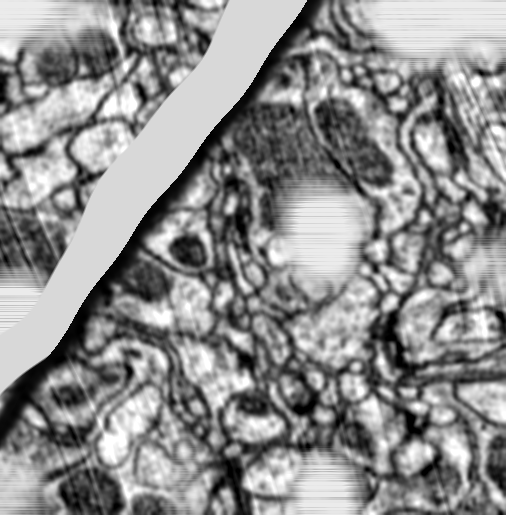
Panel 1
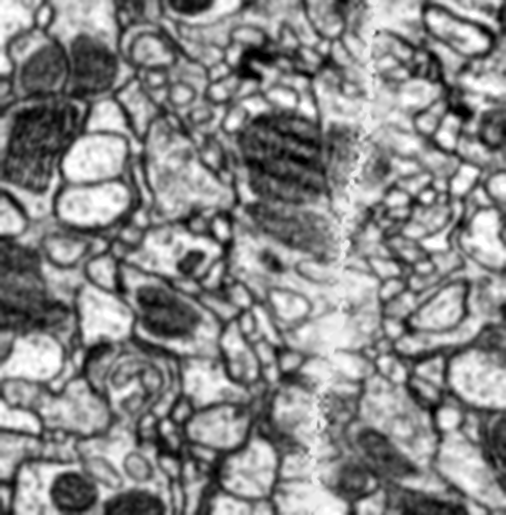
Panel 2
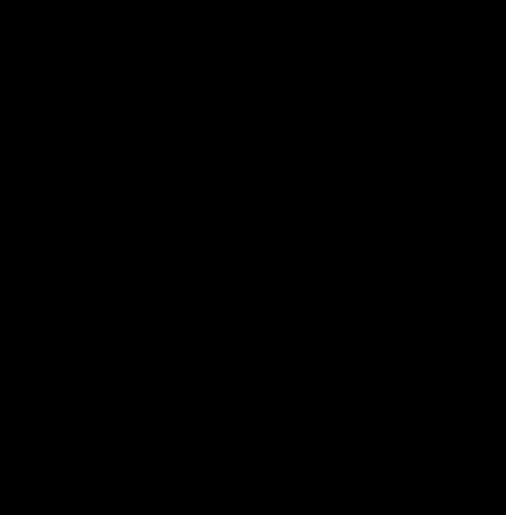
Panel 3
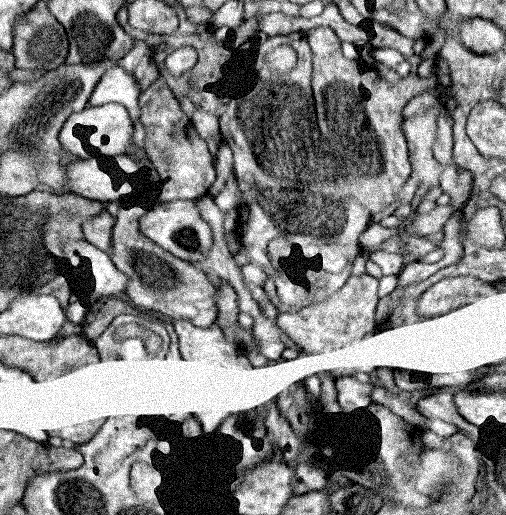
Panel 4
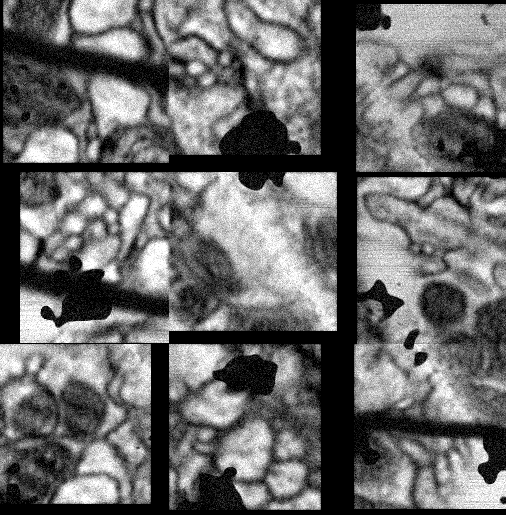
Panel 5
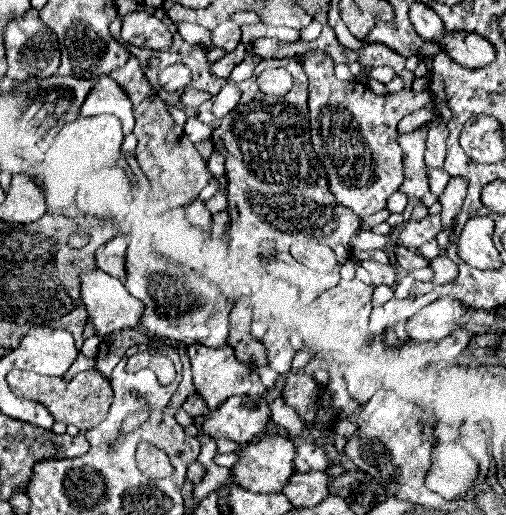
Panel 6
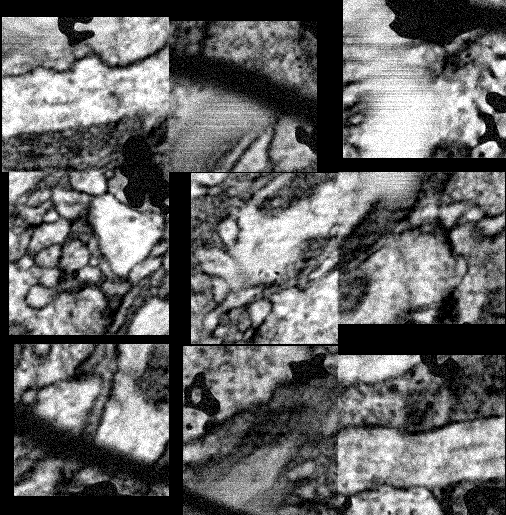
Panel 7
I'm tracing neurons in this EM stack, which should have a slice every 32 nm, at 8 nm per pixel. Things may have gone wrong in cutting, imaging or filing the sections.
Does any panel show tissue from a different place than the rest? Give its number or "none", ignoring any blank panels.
7

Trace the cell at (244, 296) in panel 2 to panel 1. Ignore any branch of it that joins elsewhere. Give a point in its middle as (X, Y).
(257, 276)

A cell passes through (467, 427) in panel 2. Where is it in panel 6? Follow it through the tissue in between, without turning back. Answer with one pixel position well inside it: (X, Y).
(471, 435)

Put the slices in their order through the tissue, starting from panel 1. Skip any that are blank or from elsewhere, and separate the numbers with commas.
1, 4, 6, 5, 2

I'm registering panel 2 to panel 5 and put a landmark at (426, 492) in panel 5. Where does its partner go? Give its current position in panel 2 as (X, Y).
(232, 342)

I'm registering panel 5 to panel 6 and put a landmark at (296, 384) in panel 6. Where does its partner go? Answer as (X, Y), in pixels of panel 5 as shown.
(281, 357)

